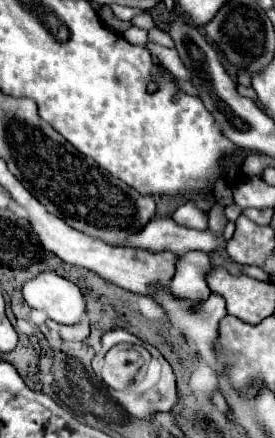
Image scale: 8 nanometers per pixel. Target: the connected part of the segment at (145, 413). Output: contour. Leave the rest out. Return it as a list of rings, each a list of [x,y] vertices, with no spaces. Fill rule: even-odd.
[[[153,350],[153,360],[149,363],[145,379],[135,390],[113,390],[104,383],[110,395],[123,406],[123,410],[141,420],[151,420],[157,412],[171,412],[177,404],[175,376],[169,362],[159,350]]]

